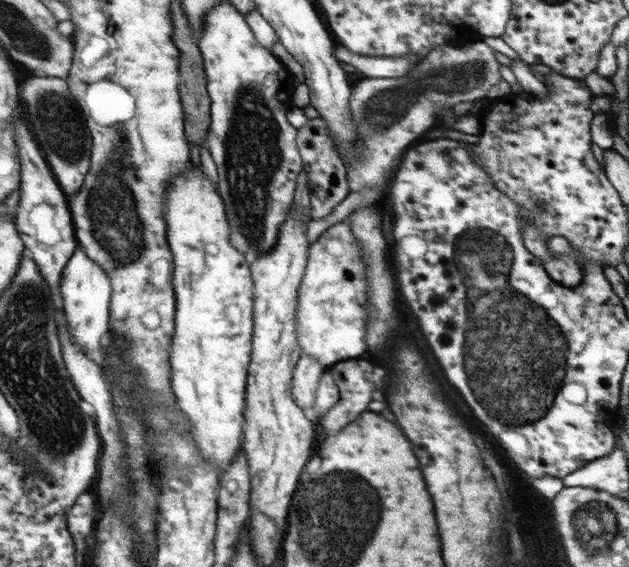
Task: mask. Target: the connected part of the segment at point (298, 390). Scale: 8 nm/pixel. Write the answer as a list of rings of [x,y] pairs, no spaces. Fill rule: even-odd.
[[[302,354],[293,370],[291,391],[294,402],[307,414],[312,414],[319,380],[327,370],[313,356]]]

